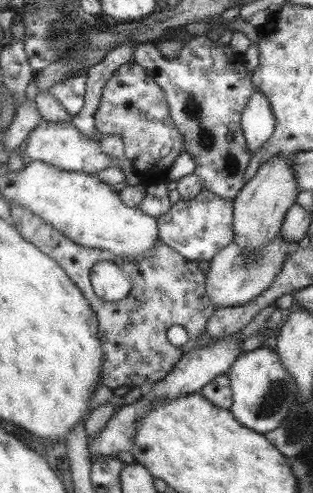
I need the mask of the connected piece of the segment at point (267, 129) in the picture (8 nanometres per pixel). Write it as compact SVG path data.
M256 89L252 94L252 100L248 101L247 109L244 110L243 129L245 137L248 141L248 147L251 149L252 155L263 148L270 140L272 140L273 134L277 127L277 118L275 111L272 108L272 103L260 90Z

